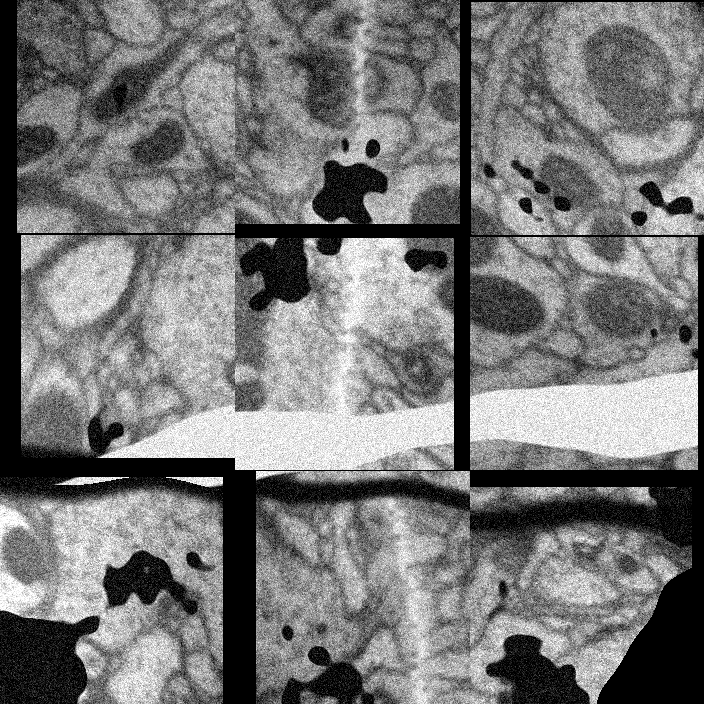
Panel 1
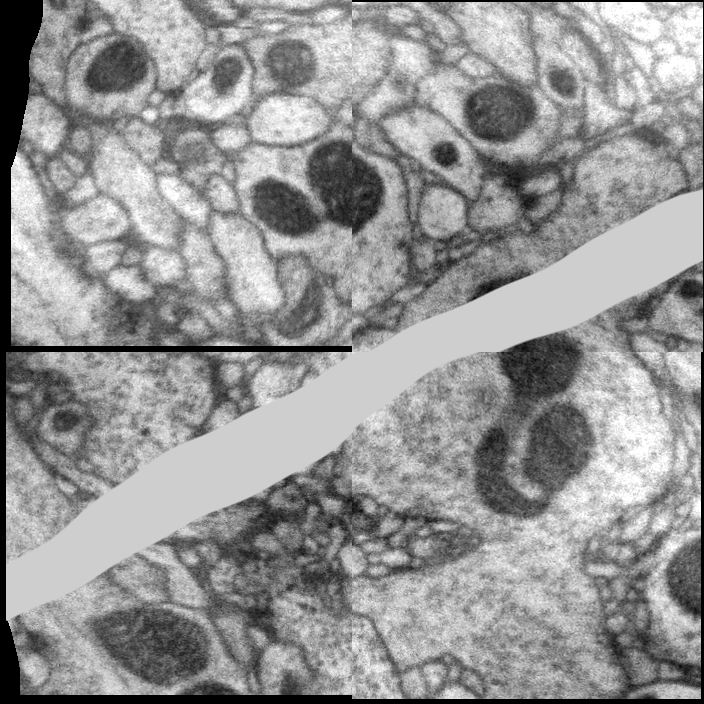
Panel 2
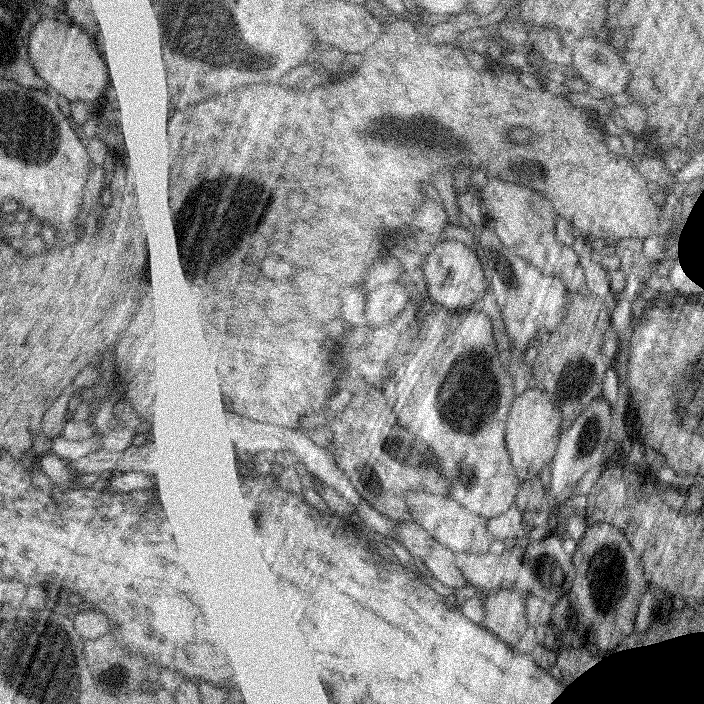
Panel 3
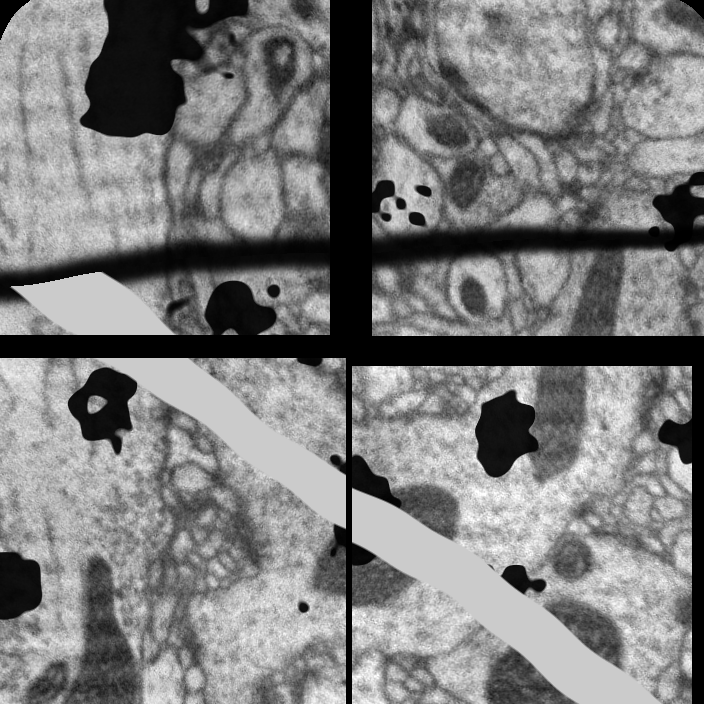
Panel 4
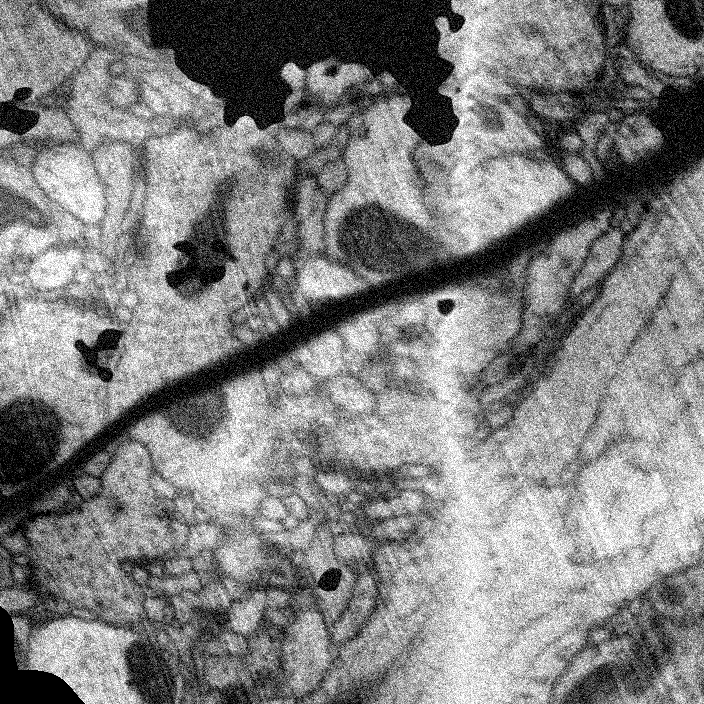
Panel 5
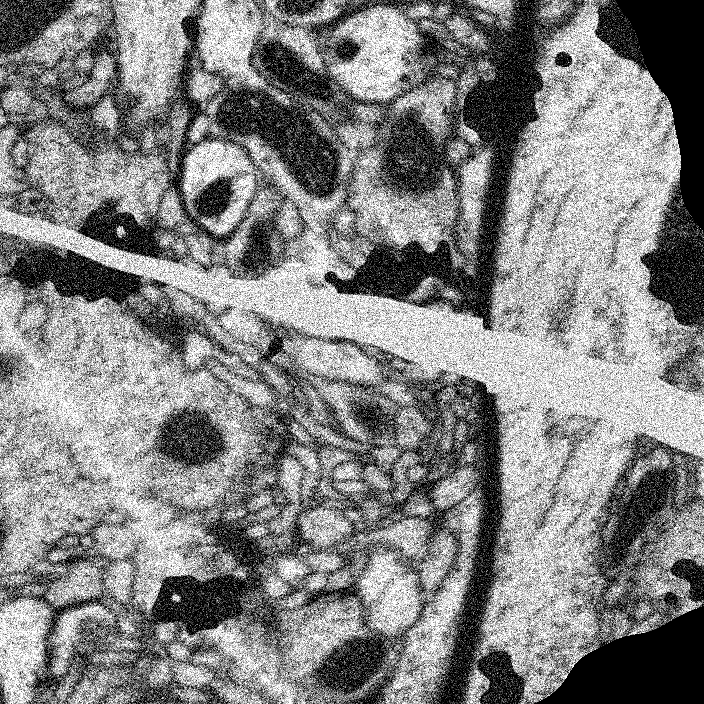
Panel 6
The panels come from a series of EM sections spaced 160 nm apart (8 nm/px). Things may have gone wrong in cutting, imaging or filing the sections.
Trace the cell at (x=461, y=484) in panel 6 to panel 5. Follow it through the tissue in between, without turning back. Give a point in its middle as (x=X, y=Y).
(x=395, y=530)

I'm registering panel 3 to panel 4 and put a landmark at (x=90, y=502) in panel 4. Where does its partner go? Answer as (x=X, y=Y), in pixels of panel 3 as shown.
(x=44, y=522)

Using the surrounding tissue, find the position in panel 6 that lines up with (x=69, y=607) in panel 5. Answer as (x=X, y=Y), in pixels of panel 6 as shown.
(x=113, y=695)

